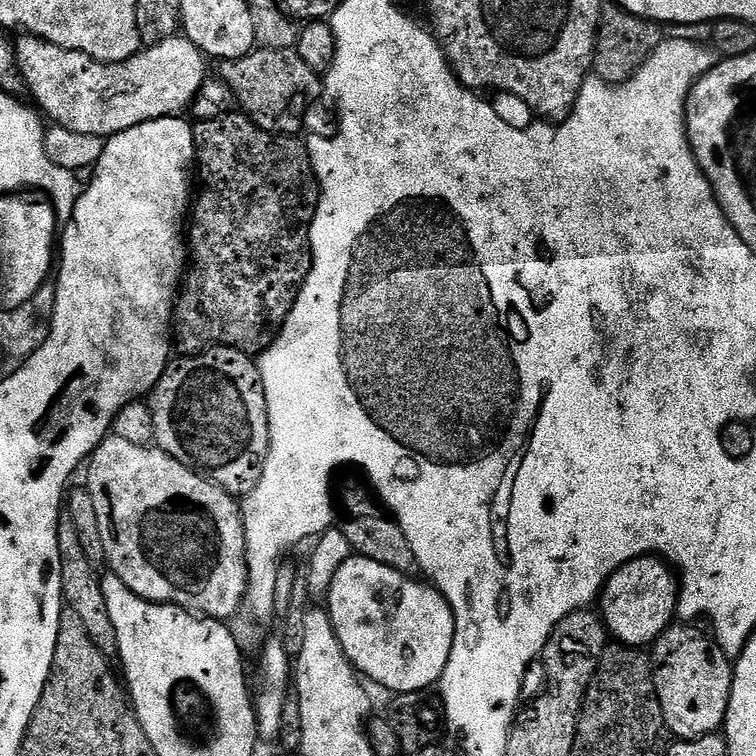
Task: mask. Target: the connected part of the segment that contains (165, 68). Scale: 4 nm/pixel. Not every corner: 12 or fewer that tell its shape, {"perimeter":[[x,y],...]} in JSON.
{"perimeter":[[183,34],[103,64],[16,40],[53,125],[111,138],[180,116],[206,79]]}

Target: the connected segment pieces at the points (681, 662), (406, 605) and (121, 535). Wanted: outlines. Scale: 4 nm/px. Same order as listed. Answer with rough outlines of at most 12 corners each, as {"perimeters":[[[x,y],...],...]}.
{"perimeters":[[[673,623],[650,652],[664,725],[719,733],[733,661],[705,629]],[[352,554],[326,595],[346,658],[392,694],[454,646],[431,583]],[[109,435],[86,464],[111,575],[231,621],[237,497]]]}

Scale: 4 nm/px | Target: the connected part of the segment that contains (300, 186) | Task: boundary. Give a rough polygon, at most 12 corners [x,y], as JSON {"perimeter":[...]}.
{"perimeter":[[192,124],[174,344],[273,347],[312,269],[307,143]]}

